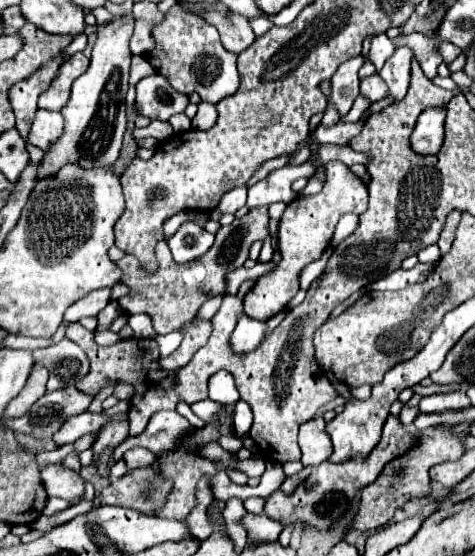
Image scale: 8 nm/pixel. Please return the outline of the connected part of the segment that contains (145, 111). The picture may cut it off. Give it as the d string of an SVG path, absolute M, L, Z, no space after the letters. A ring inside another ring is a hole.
M162 75L144 77L136 85L138 111L150 119L168 121L174 113L182 113L188 105L188 97L178 93Z

